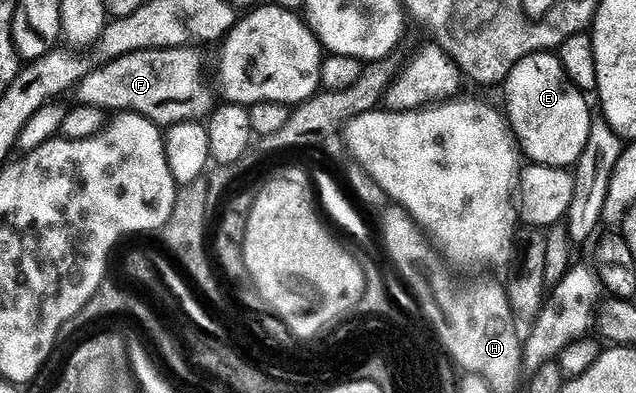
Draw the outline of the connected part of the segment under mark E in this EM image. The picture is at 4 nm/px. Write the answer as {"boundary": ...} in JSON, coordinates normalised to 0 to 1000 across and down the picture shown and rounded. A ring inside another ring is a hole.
{"boundary":[[[874,132],[843,135],[829,140],[829,150],[816,150],[810,170],[803,170],[803,191],[791,209],[794,226],[794,277],[797,316],[818,372],[832,397],[830,407],[840,420],[865,420],[874,430],[895,430],[906,422],[917,394],[918,379],[929,359],[926,336],[932,328],[932,298],[926,290],[921,239],[901,219],[899,206],[888,188],[888,173],[881,142]]]}

